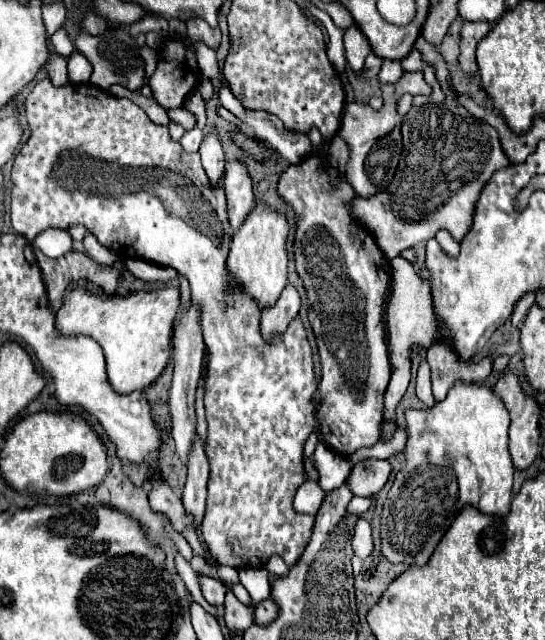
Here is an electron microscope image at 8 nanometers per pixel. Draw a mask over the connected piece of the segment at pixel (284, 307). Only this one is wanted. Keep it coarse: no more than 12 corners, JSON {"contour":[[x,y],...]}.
{"contour":[[286,284],[276,306],[264,310],[260,322],[268,342],[280,338],[298,316],[300,296]]}

